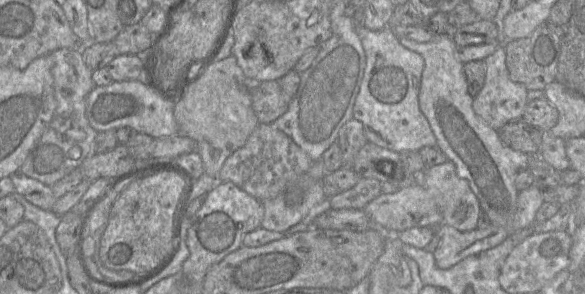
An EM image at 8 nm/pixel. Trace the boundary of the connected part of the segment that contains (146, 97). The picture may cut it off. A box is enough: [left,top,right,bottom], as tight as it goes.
[86,80,178,139]

